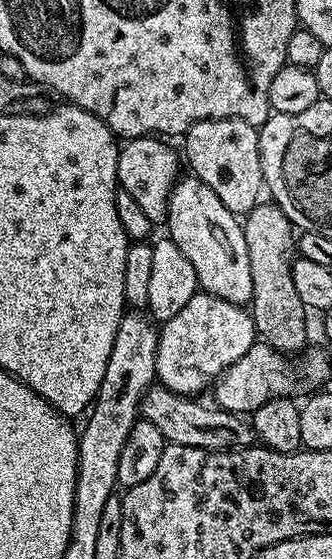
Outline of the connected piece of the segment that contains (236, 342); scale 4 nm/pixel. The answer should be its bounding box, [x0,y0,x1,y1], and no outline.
[155,292,258,395]

